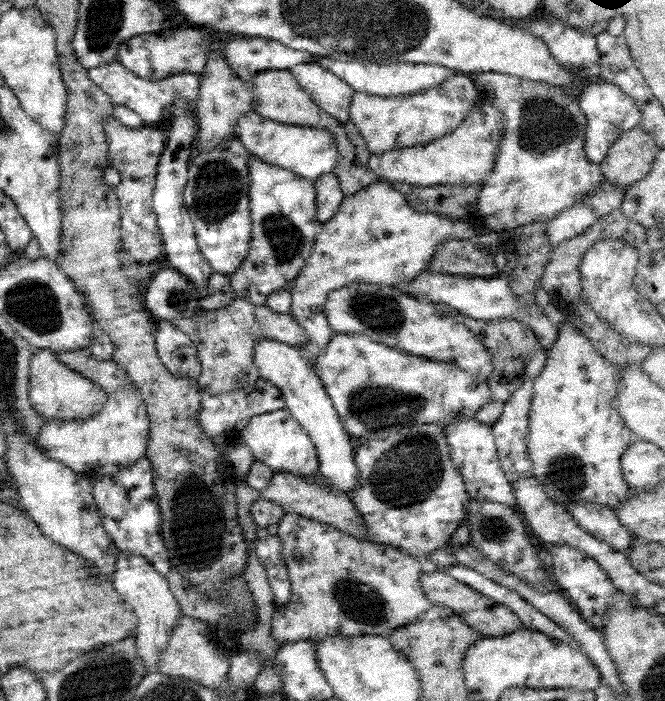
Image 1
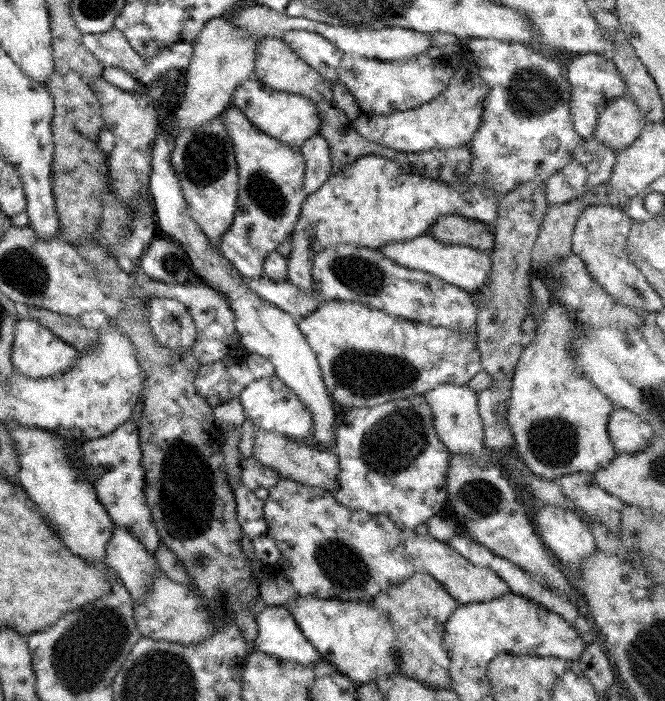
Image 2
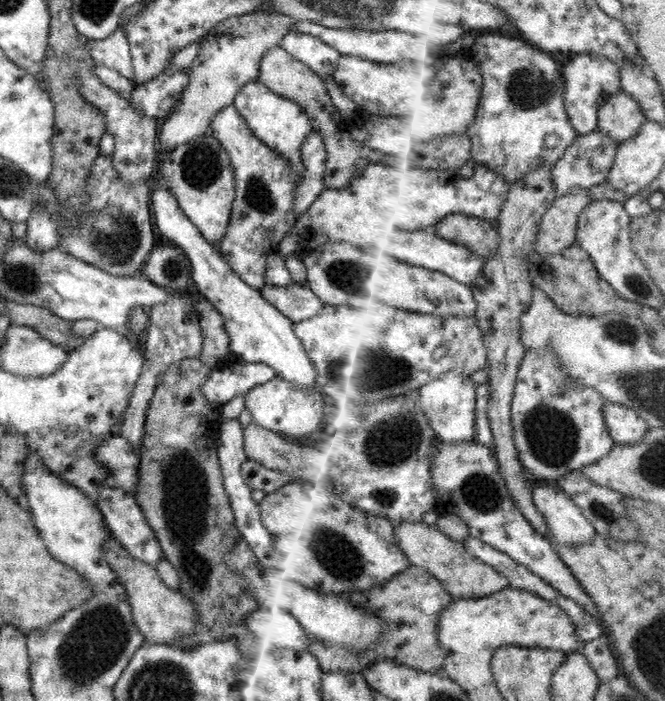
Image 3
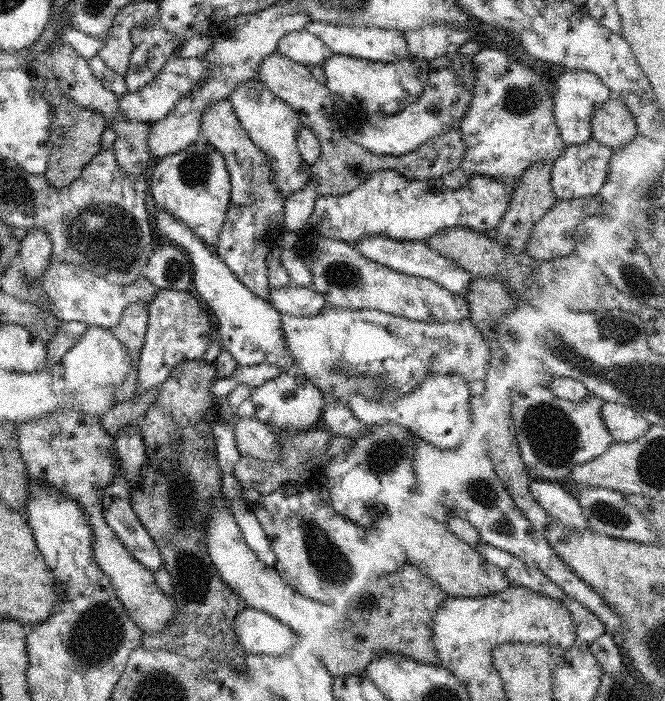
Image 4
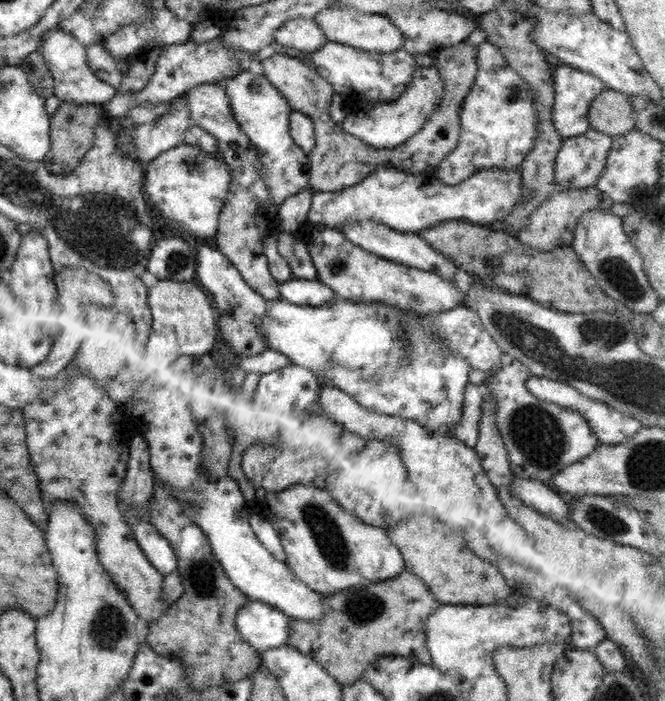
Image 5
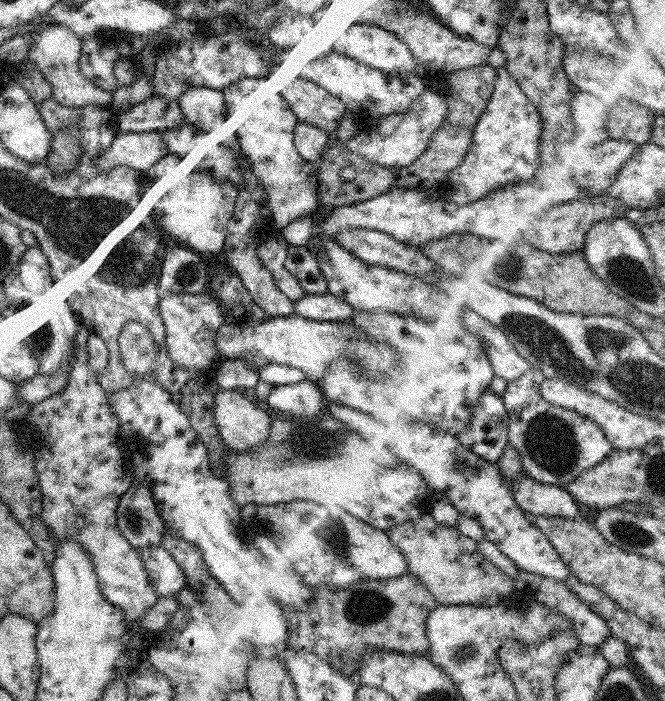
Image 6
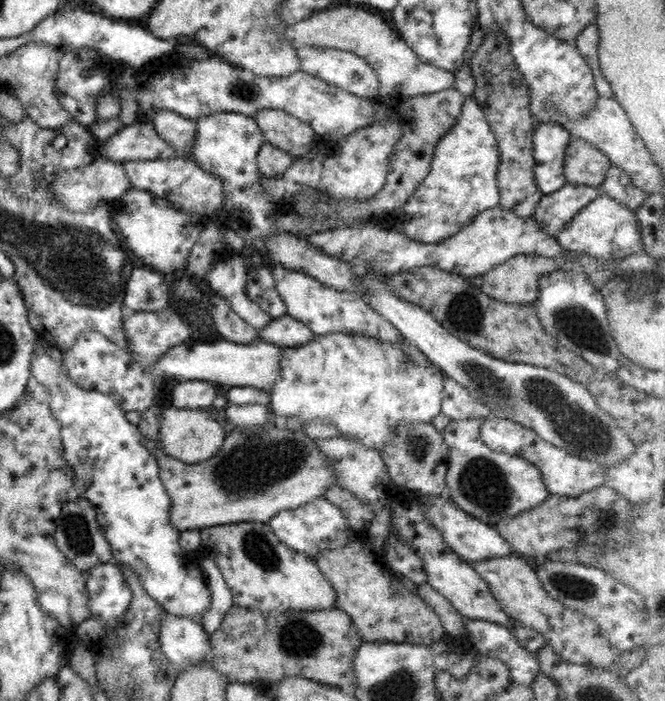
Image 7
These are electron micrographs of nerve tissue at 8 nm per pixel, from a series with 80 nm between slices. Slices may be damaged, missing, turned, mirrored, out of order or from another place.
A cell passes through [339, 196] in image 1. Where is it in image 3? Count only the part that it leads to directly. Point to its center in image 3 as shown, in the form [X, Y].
[313, 151]

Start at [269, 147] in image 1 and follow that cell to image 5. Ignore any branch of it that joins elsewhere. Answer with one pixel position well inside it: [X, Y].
[265, 118]

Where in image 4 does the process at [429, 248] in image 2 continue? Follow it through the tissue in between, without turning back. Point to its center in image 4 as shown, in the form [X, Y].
[415, 258]

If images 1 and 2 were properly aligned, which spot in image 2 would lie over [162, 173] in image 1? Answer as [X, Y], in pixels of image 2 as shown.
[154, 138]

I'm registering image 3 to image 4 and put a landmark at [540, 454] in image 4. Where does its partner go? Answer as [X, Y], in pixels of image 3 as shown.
[537, 454]

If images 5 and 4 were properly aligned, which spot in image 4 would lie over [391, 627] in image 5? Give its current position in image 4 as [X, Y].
[389, 618]

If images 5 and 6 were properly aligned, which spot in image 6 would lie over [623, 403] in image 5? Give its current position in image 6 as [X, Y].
[640, 409]

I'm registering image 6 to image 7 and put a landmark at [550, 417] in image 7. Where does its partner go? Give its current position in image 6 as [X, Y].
[602, 367]

